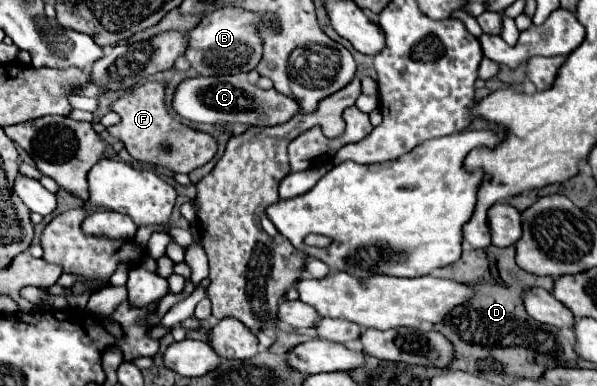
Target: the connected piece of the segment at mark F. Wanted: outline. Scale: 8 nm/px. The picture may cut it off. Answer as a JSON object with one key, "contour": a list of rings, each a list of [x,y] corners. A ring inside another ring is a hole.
{"contour":[[[146,82],[130,92],[124,92],[110,104],[110,110],[120,116],[120,122],[116,126],[110,126],[108,132],[120,138],[130,156],[140,162],[150,162],[172,172],[190,174],[192,170],[210,162],[218,150],[216,140],[208,132],[200,132],[170,116],[166,108],[166,82]],[[164,142],[170,142],[170,152],[162,150]]]}

